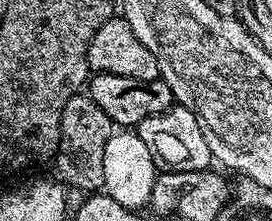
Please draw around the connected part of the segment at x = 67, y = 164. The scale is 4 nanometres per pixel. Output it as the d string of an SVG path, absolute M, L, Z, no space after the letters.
M84 92L76 93L71 99L67 99L67 107L63 107L63 119L61 120L61 138L59 139L59 147L55 158L55 166L57 165L56 176L70 190L73 189L89 189L85 191L97 191L102 188L104 183L103 177L103 151L106 150L107 141L114 135L115 126L112 119L103 112L103 107L99 107L99 103L95 103Z

